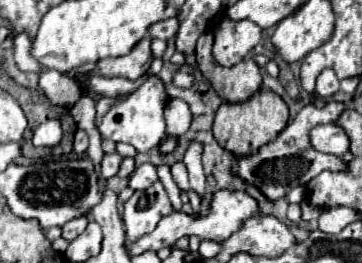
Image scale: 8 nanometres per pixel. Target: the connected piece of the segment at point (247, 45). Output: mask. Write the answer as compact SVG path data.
M224 19L214 29L214 59L224 67L232 67L256 47L260 37L262 29L256 23Z

